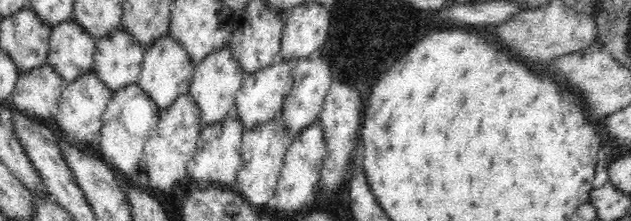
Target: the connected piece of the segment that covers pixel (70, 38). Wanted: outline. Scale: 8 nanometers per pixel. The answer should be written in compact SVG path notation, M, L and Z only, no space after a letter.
M73 16L70 20L59 22L59 24L51 27L48 63L63 79L64 86L73 82L75 78L83 76L87 70L91 70L94 65L95 53L96 40L90 34L87 34L78 22L75 22Z

